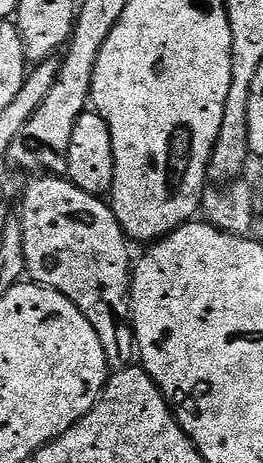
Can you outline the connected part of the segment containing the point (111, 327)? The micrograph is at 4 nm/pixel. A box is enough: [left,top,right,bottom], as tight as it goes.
[20,173,136,372]

